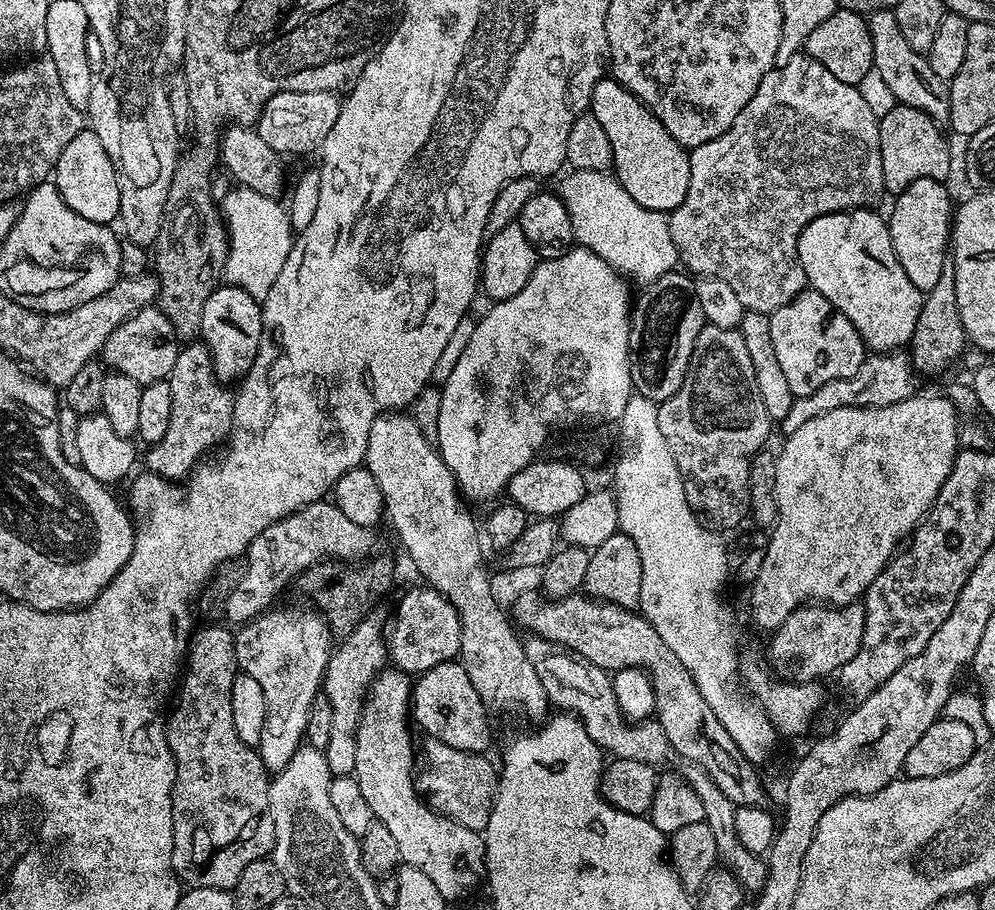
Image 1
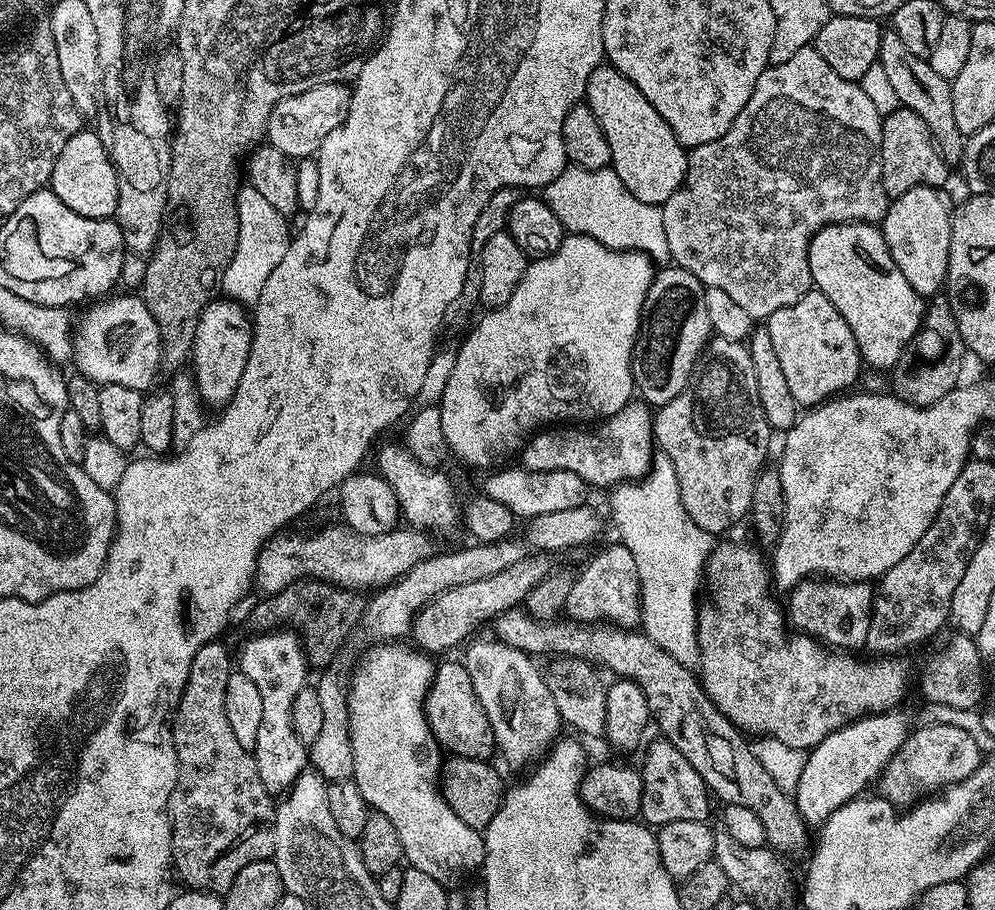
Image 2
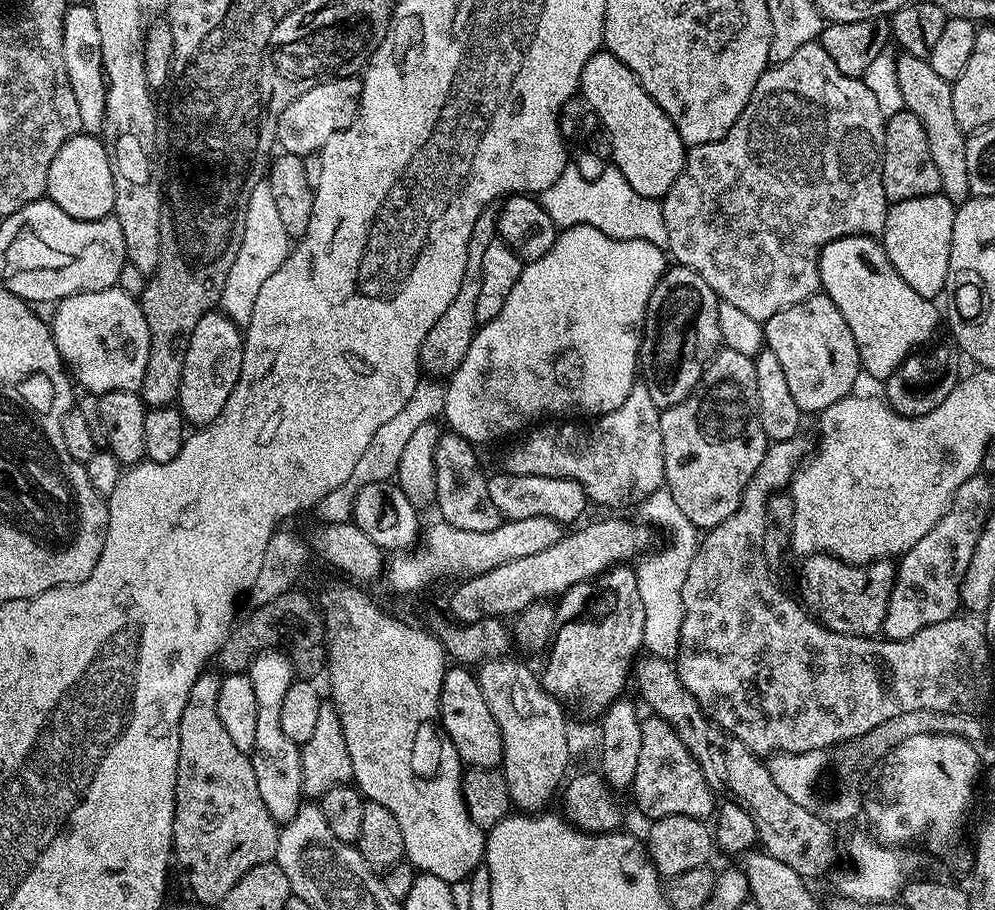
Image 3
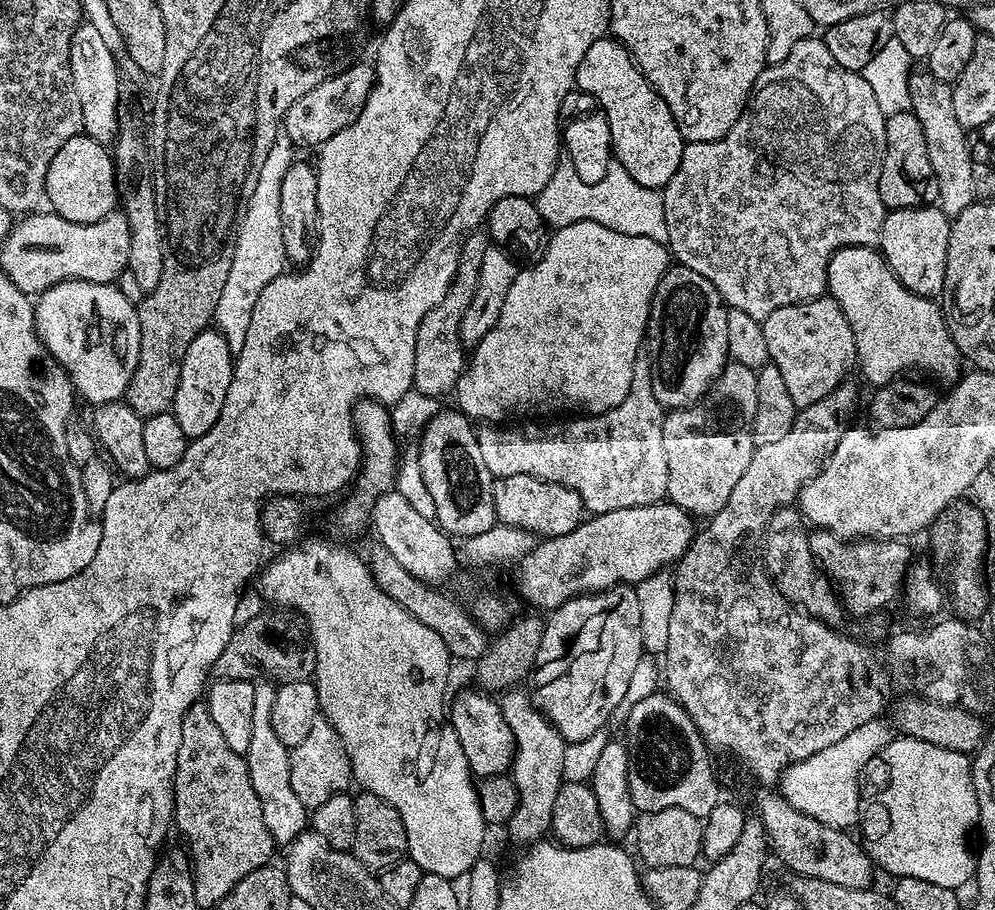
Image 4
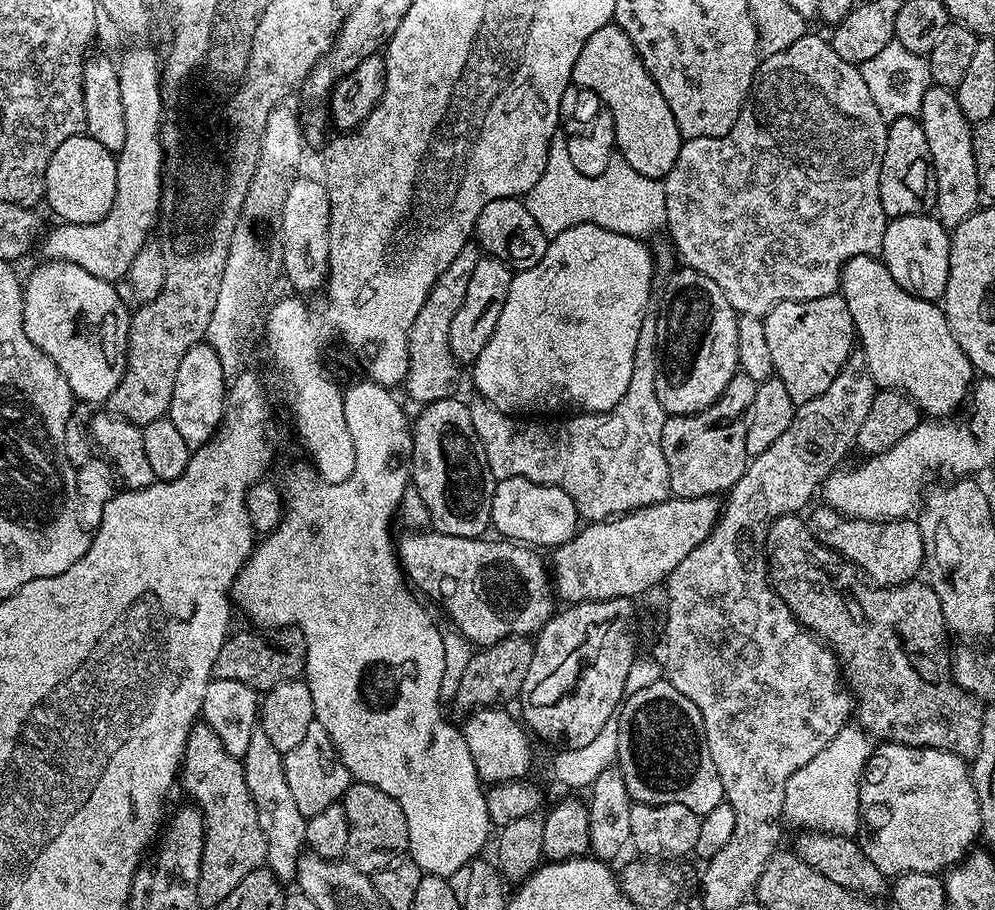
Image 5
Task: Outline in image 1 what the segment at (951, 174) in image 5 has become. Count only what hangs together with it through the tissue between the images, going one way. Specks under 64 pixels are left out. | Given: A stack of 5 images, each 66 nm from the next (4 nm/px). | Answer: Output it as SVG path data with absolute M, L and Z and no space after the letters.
M895 11L873 12L867 17L867 21L868 29L870 30L870 42L874 42L874 62L872 67L878 74L882 74L883 80L888 83L890 91L894 93L897 104L914 106L918 110L930 114L932 120L946 122L950 118L949 81L938 78L938 74L934 74L934 70L930 70L930 62L927 55L914 50L914 46L910 46L910 42L906 42L905 36L902 35L902 29L898 27L898 18Z

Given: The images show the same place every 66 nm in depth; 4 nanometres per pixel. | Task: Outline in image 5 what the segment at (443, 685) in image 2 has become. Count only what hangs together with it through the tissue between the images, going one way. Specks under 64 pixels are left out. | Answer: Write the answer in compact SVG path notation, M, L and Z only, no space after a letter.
M503 707L478 708L467 713L462 731L466 738L466 747L470 749L470 758L474 758L474 770L478 770L478 778L485 785L491 786L523 780L532 768L532 744L525 725L515 720Z

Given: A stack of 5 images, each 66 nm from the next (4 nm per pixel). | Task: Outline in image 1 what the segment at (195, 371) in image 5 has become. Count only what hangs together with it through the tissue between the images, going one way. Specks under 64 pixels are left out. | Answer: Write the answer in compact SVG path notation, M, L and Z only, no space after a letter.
M221 286L206 298L206 306L202 306L199 339L208 348L216 377L221 382L236 382L248 373L250 366L254 366L263 333L261 301L246 294L246 290Z

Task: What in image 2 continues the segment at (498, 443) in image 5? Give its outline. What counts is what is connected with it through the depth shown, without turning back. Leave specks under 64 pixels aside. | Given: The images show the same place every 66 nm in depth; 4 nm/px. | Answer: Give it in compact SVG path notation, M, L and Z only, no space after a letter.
M629 402L625 408L618 410L618 414L609 416L595 425L596 432L591 432L588 426L556 426L551 430L540 430L525 443L518 453L519 467L526 470L570 470L570 474L578 474L585 484L593 489L611 489L613 486L625 482L635 482L652 467L654 455L654 437L652 422L654 412L643 402Z

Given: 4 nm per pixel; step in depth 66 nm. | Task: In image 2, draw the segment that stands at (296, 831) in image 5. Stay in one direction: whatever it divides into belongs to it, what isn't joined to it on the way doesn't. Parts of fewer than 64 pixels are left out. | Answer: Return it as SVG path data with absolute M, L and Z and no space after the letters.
M273 630L271 632L261 632L247 637L249 640L240 648L238 652L238 671L246 674L262 697L262 723L258 729L258 738L254 741L254 746L250 749L254 762L258 766L258 778L262 778L262 786L273 794L283 794L291 788L292 784L309 767L308 748L294 734L292 725L292 707L294 698L309 683L308 672L310 665L308 663L308 654L304 650L301 637L292 630Z

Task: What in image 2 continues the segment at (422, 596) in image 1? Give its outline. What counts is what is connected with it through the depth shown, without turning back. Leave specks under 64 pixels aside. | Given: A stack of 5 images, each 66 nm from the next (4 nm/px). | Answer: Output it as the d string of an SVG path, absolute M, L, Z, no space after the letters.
M529 554L522 562L516 562L514 566L490 578L478 578L478 582L466 582L462 586L454 586L438 594L432 603L414 617L410 631L411 643L425 654L448 652L456 647L459 649L473 635L471 632L479 624L486 620L495 621L501 612L521 607L524 599L528 597L529 590L538 586L538 582L542 582L542 578L548 575L548 560L549 557L544 554Z

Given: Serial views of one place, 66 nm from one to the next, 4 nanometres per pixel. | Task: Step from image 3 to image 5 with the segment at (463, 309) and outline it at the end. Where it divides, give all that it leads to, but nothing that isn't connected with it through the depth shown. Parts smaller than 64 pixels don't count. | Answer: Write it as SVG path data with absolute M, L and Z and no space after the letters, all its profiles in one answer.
M475 243L464 244L462 250L458 250L458 258L442 270L422 310L418 310L418 318L414 318L408 332L408 373L402 385L403 391L408 391L409 401L423 406L447 400L455 393L452 391L456 388L458 365L450 350L450 322L454 322L454 314L458 314L458 306L462 306L470 274L474 266L478 266L481 255L481 249Z

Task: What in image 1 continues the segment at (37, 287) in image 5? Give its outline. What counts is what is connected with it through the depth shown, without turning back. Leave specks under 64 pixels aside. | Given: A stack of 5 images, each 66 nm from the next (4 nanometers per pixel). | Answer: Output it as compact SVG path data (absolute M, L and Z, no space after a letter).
M149 306L122 322L122 326L115 328L106 338L102 360L112 372L126 374L126 378L134 378L134 382L143 386L150 382L167 380L168 375L174 370L174 362L181 347L174 326L170 326L170 318L166 318L166 314L162 314L158 306Z

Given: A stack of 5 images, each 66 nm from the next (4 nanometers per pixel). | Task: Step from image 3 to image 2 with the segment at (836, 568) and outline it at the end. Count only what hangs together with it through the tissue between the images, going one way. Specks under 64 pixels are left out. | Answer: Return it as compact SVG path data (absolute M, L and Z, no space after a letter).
M805 578L787 596L786 620L797 633L812 636L833 650L860 650L856 648L863 649L867 645L874 607L871 583Z

